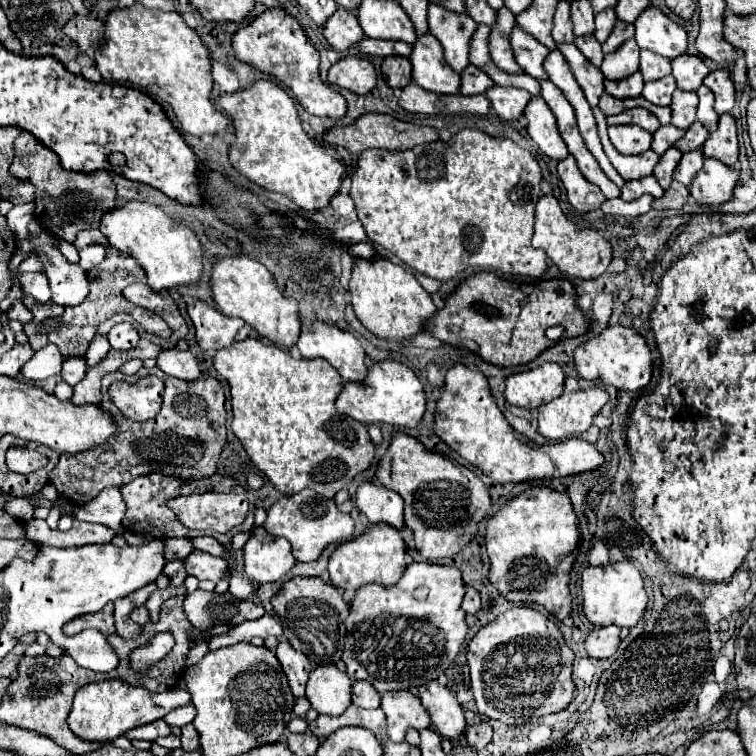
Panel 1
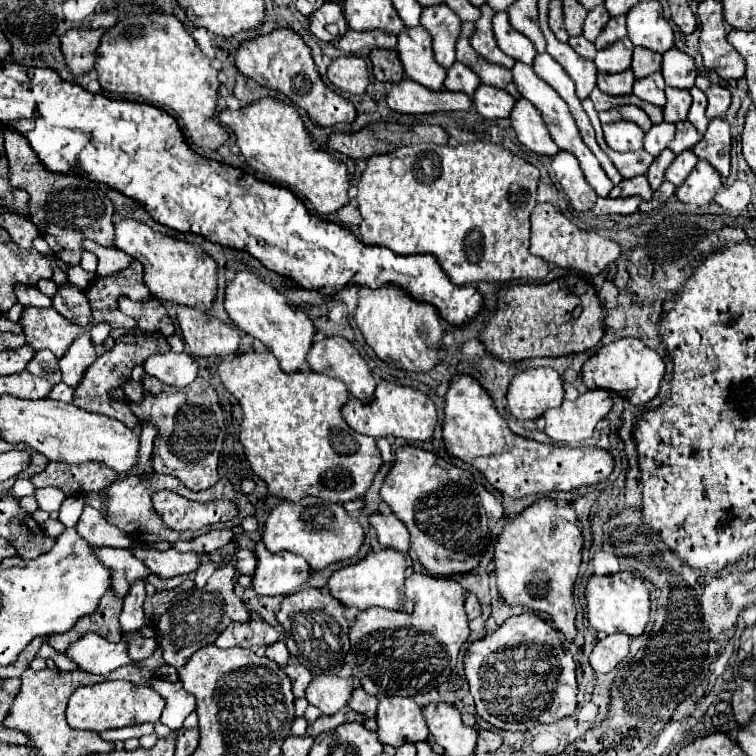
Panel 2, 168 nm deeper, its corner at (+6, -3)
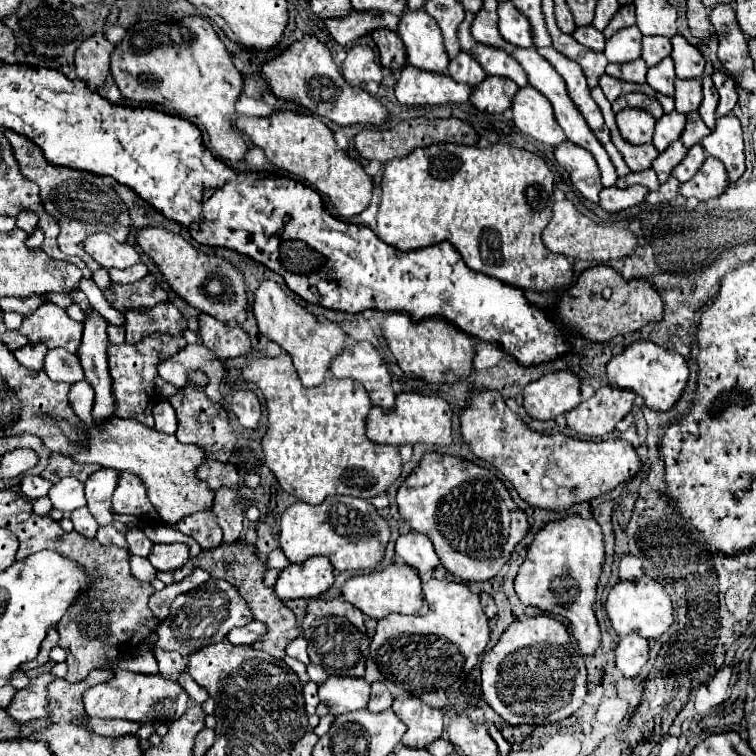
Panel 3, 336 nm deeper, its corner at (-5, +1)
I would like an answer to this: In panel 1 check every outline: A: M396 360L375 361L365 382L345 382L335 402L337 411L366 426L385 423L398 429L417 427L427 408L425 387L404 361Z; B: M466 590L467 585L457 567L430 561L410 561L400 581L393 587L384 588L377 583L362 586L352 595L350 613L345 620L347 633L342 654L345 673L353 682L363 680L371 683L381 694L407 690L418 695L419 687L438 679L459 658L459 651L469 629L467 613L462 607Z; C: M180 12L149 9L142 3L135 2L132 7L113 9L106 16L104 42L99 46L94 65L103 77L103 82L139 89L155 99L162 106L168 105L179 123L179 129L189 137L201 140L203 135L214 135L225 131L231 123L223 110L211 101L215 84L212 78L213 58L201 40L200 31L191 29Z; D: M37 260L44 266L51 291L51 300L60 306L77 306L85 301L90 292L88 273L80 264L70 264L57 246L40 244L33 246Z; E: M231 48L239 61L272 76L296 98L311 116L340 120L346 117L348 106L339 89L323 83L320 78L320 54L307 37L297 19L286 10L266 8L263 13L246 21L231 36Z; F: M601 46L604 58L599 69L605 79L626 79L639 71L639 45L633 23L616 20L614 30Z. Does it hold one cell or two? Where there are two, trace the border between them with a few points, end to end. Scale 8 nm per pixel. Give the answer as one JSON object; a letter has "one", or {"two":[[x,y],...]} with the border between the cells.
{"A":"one","B":"one","C":"one","D":"one","E":"one","F":{"two":[[634,38],[628,38],[615,50],[604,54]]}}

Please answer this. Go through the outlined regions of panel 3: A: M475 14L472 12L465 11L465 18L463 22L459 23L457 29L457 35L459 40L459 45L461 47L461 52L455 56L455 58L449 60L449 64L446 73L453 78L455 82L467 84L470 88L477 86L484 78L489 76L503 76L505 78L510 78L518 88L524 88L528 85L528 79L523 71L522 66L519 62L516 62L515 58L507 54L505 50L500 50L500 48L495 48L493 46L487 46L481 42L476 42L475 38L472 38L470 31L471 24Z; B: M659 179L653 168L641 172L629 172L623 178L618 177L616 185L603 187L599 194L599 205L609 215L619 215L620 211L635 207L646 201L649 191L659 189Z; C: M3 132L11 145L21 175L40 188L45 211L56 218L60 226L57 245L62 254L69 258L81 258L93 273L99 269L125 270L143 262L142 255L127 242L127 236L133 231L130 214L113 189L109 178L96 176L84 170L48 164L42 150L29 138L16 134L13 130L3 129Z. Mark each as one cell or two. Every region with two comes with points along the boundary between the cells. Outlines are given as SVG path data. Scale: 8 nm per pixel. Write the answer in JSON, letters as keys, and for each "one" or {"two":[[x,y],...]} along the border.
{"A":{"two":[[461,51],[466,51],[487,75]]},"B":{"two":[[616,184],[621,188],[633,184],[642,184],[649,190]]},"C":{"two":[[126,241],[99,231],[82,242],[84,251],[100,268]]}}

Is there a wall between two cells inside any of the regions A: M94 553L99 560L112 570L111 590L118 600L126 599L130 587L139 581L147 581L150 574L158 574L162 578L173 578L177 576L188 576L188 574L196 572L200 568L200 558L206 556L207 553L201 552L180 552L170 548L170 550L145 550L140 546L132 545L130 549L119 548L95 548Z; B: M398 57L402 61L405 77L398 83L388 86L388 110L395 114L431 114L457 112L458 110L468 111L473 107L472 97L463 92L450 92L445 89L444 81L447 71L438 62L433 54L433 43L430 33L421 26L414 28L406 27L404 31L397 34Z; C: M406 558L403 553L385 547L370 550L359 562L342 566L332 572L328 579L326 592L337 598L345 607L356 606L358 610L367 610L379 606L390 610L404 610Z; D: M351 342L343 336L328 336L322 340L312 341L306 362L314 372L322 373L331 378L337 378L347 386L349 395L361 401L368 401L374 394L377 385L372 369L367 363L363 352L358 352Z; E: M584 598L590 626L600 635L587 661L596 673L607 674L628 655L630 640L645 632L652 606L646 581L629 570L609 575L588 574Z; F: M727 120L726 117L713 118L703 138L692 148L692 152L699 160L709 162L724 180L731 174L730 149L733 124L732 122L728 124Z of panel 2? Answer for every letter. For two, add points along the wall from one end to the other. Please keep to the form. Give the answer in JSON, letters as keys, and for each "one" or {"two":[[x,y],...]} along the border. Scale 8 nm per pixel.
{"A":{"two":[[128,549],[141,561],[153,572]]},"B":{"two":[[405,77],[412,79],[427,89],[444,89]]},"C":"one","D":"one","E":{"two":[[600,635],[622,632],[631,637]]},"F":"one"}

